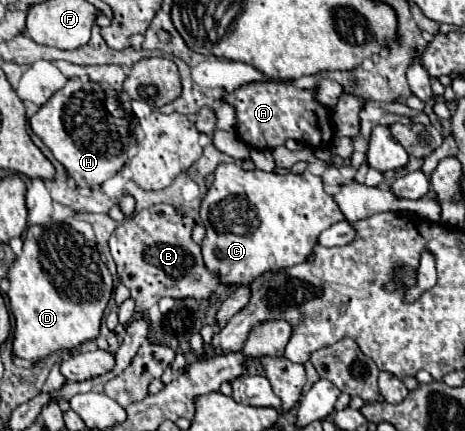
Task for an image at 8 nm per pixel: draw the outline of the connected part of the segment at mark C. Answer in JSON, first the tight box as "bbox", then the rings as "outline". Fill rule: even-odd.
{"bbox":[201,164,343,286],"outline":[[[221,164],[215,170],[215,178],[211,188],[201,200],[201,222],[207,230],[201,250],[203,250],[203,264],[209,272],[217,274],[219,280],[227,286],[237,284],[253,284],[261,274],[283,270],[295,264],[305,262],[317,238],[323,230],[333,226],[335,222],[343,220],[343,212],[337,206],[335,198],[325,192],[321,176],[311,174],[305,170],[303,174],[277,174],[277,172],[263,172],[263,170],[243,170],[237,164]]]}

